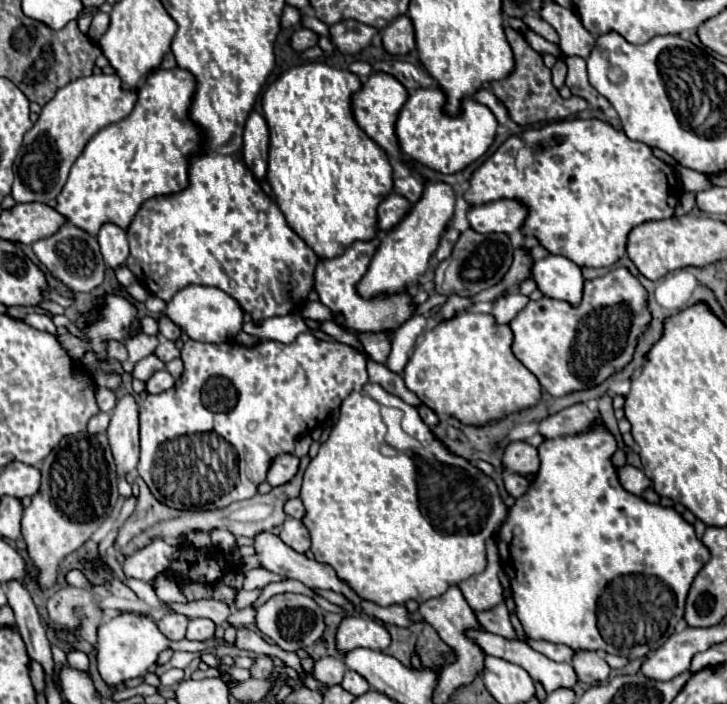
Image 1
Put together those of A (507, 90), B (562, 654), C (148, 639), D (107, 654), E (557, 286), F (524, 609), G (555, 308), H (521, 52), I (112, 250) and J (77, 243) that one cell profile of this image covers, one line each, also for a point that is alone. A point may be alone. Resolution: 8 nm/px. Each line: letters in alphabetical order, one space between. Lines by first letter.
A H
B
C D
E
F
G
I
J

